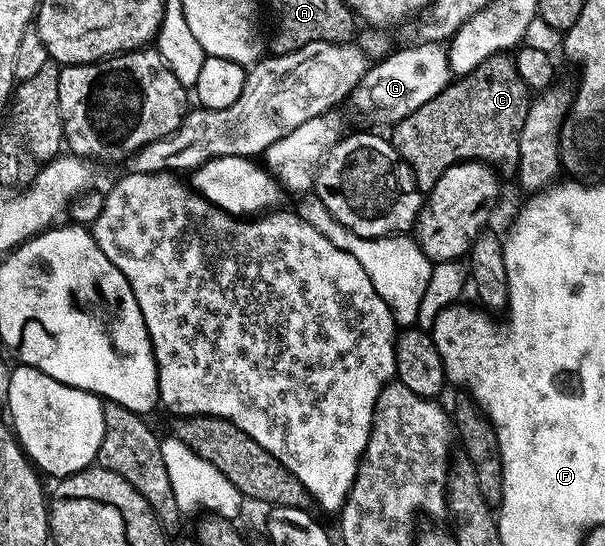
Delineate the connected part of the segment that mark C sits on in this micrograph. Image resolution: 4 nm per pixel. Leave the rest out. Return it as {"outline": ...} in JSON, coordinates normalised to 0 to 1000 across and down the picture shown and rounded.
{"outline":[[[823,99],[795,114],[783,132],[747,145],[712,185],[653,227],[653,244],[645,244],[643,255],[683,311],[701,355],[750,300],[790,297],[817,304],[826,317],[850,317],[858,304],[858,247],[864,244],[878,187],[850,108]]]}

